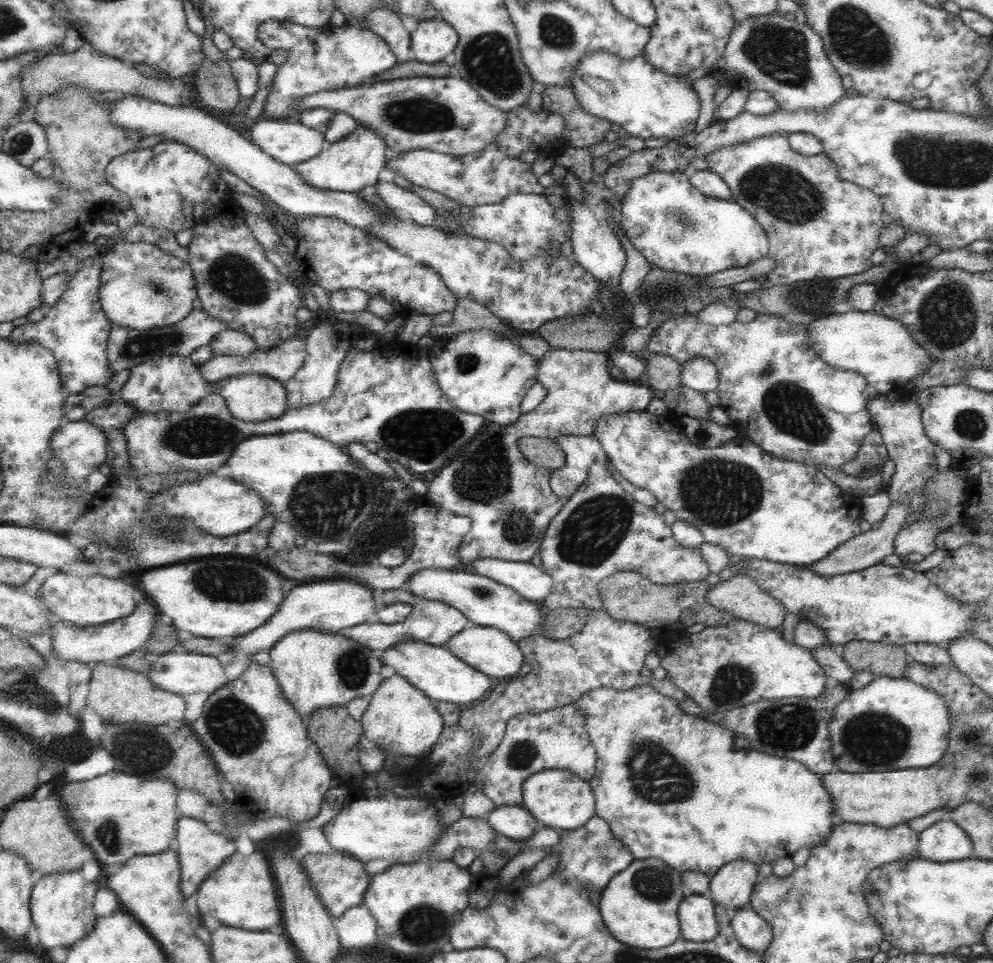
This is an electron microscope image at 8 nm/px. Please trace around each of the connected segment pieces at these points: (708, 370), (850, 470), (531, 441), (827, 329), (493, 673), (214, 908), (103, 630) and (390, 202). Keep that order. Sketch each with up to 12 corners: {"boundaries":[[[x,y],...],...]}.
{"boundaries":[[[707,358],[681,366],[681,386],[705,396],[717,390],[719,372]],[[873,428],[853,460],[839,470],[869,478],[889,460],[881,434]],[[519,438],[525,460],[553,472],[565,464],[549,438]],[[845,312],[809,324],[809,348],[877,396],[933,358],[901,322]],[[465,628],[443,648],[471,668],[507,682],[523,652],[495,628]],[[233,852],[195,894],[199,916],[267,932],[281,924],[263,852]],[[149,598],[109,624],[49,614],[53,656],[113,664],[145,646],[159,614]],[[377,182],[381,202],[419,226],[437,224],[437,210],[393,182]]]}

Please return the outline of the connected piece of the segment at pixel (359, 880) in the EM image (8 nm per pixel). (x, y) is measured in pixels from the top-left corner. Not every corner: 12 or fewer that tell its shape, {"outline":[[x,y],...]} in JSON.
{"outline":[[345,852],[299,860],[307,882],[339,918],[363,904],[369,876]]}

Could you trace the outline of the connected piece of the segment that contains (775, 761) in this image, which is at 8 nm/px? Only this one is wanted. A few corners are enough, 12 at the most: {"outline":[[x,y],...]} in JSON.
{"outline":[[651,686],[573,702],[595,816],[709,878],[825,844],[801,762]]}

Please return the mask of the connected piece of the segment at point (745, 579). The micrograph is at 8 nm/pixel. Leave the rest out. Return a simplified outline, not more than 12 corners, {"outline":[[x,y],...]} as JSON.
{"outline":[[747,574],[707,592],[737,620],[781,630],[787,610]]}

